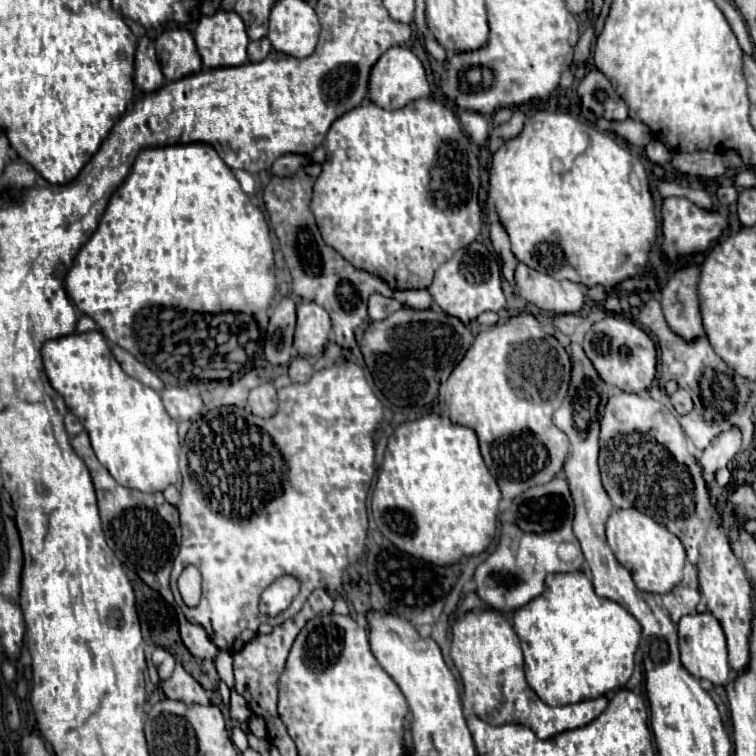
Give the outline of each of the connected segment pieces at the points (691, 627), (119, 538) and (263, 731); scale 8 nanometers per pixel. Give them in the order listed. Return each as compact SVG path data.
M693 613L681 617L679 627L679 649L681 661L689 673L697 679L709 679L713 685L727 685L729 663L727 663L727 645L719 621L711 613Z
M85 431L79 433L77 437L73 437L71 445L73 445L75 453L85 461L85 465L89 467L89 473L93 477L107 545L115 551L115 555L119 557L121 563L125 563L129 569L133 569L149 587L157 589L167 603L175 605L173 593L169 589L169 575L171 575L173 557L177 555L179 545L181 545L181 525L179 525L177 507L167 503L167 499L163 497L161 491L141 493L141 491L119 485L109 475L109 471L97 461L93 447L89 443L89 435Z
M257 715L249 717L249 729L251 729L251 733L255 737L263 738L267 735L266 723L261 717L257 717Z

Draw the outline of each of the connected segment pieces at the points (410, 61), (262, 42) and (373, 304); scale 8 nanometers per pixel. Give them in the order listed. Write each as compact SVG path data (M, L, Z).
M395 45L393 49L389 49L387 53L383 53L379 57L379 61L373 67L373 73L369 77L369 99L373 103L377 103L383 109L393 111L393 109L405 107L413 99L421 99L421 97L429 97L429 95L431 95L431 85L427 81L425 67L409 47Z
M263 37L263 39L259 39L259 41L251 41L249 47L247 47L247 51L249 51L249 61L263 61L263 59L269 55L271 49L273 49L273 47L271 47L271 41L269 41L267 37Z
M373 293L369 297L369 317L371 319L381 319L387 317L389 313L395 313L401 307L401 303L393 297L383 297L381 293Z

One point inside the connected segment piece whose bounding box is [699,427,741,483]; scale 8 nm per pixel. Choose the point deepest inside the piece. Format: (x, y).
(723, 448)

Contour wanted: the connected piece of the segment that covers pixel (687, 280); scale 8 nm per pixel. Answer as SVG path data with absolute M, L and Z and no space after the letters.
M689 265L677 269L661 289L661 305L669 327L685 339L701 337L703 325L697 301L699 269Z

